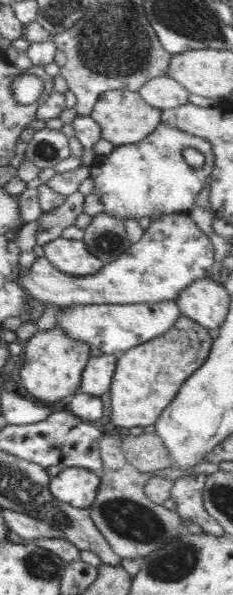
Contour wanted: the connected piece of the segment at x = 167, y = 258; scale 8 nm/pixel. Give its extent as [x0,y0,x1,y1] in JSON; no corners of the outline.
[18,212,214,322]

